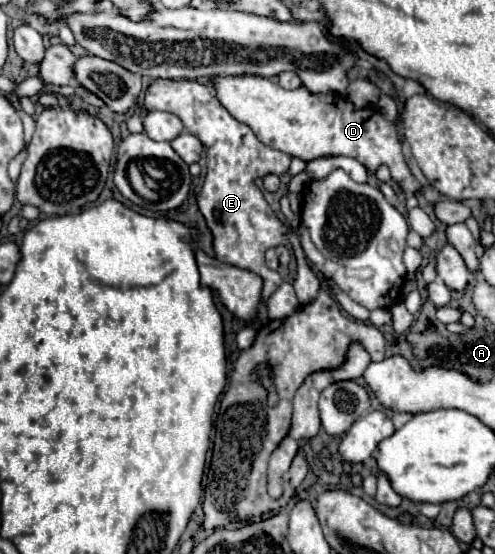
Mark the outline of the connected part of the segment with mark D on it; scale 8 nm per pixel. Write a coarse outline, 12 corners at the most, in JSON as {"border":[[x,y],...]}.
{"border":[[257,75],[215,77],[267,147],[353,157],[419,193],[393,121],[339,95]]}

